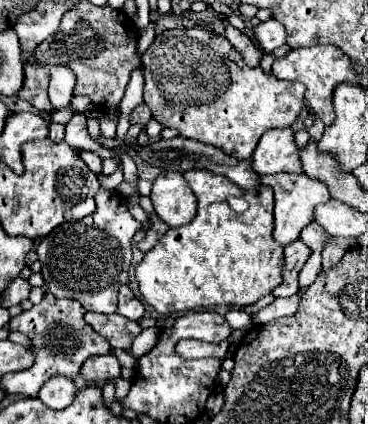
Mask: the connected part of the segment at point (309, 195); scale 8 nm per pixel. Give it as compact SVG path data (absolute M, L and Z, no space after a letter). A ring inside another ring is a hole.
M280 172L280 174L268 174L268 176L260 176L258 178L260 184L272 186L274 190L274 198L276 198L276 212L274 212L274 232L272 238L282 244L288 246L290 242L300 238L300 232L314 220L314 208L318 204L324 204L330 200L330 192L326 188L326 184L322 184L320 180L312 180L306 174L288 174L288 172Z

